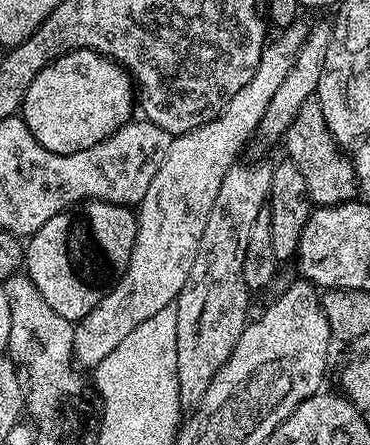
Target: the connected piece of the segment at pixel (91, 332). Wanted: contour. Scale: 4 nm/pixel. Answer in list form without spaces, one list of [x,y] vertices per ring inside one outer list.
[[[303,20],[280,29],[276,38],[274,35],[263,47],[253,80],[225,104],[223,111],[213,120],[201,124],[201,128],[172,137],[169,156],[165,156],[165,164],[157,168],[149,192],[145,192],[137,207],[139,227],[129,268],[119,283],[108,290],[101,304],[97,304],[89,316],[75,323],[74,361],[80,367],[94,368],[101,364],[101,360],[105,360],[105,356],[109,356],[109,352],[113,352],[137,324],[145,324],[149,316],[161,312],[161,308],[172,305],[179,297],[181,288],[185,288],[185,280],[189,280],[189,268],[193,268],[193,260],[197,260],[201,232],[205,232],[205,220],[209,220],[217,192],[221,192],[221,180],[225,180],[225,172],[240,161],[243,145],[251,137],[256,137],[261,116],[265,116],[269,100],[273,100],[285,76],[289,76],[308,33],[308,23]]]

